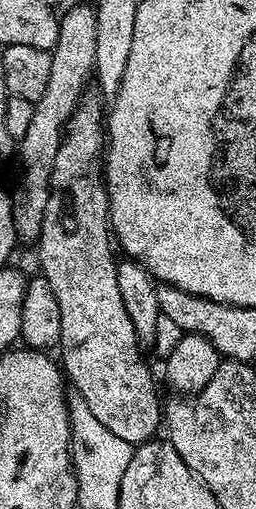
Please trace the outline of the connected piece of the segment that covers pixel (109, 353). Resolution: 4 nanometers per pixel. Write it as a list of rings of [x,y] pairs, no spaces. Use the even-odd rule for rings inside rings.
[[[86,93],[77,102],[75,113],[65,126],[59,153],[55,153],[55,165],[51,169],[47,209],[43,213],[41,235],[35,241],[37,259],[41,262],[40,274],[51,285],[55,301],[59,301],[59,325],[61,341],[59,363],[72,390],[87,401],[87,409],[115,437],[131,444],[145,443],[158,434],[157,426],[163,423],[163,399],[157,396],[153,375],[141,357],[142,344],[138,342],[127,308],[123,305],[123,293],[119,293],[117,276],[118,260],[113,259],[115,243],[109,226],[109,190],[105,187],[103,156],[107,150],[107,115],[101,111],[102,96]]]

